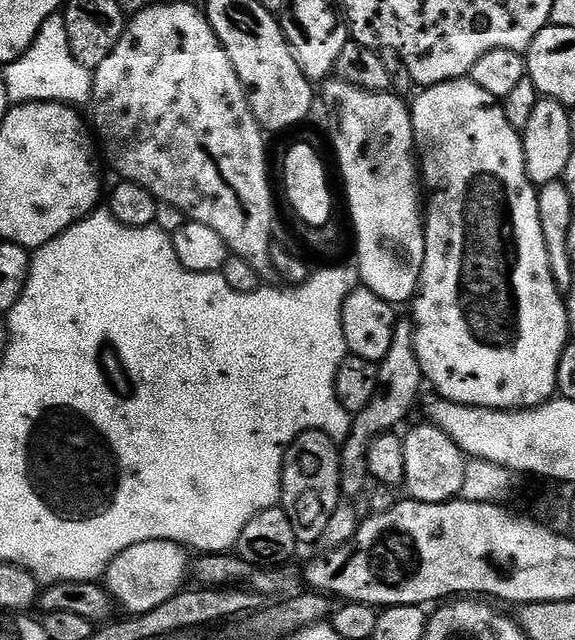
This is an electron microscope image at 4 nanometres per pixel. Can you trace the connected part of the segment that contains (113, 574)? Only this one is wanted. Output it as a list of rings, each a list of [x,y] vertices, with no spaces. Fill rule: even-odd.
[[[150,543],[147,551],[139,558],[139,566],[130,570],[127,566],[115,564],[108,569],[105,575],[105,590],[108,595],[120,606],[127,610],[128,615],[134,616],[144,614],[158,606],[167,606],[170,598],[175,598],[179,594],[181,582],[189,576],[189,566],[187,570],[188,551],[178,547],[174,543]]]

